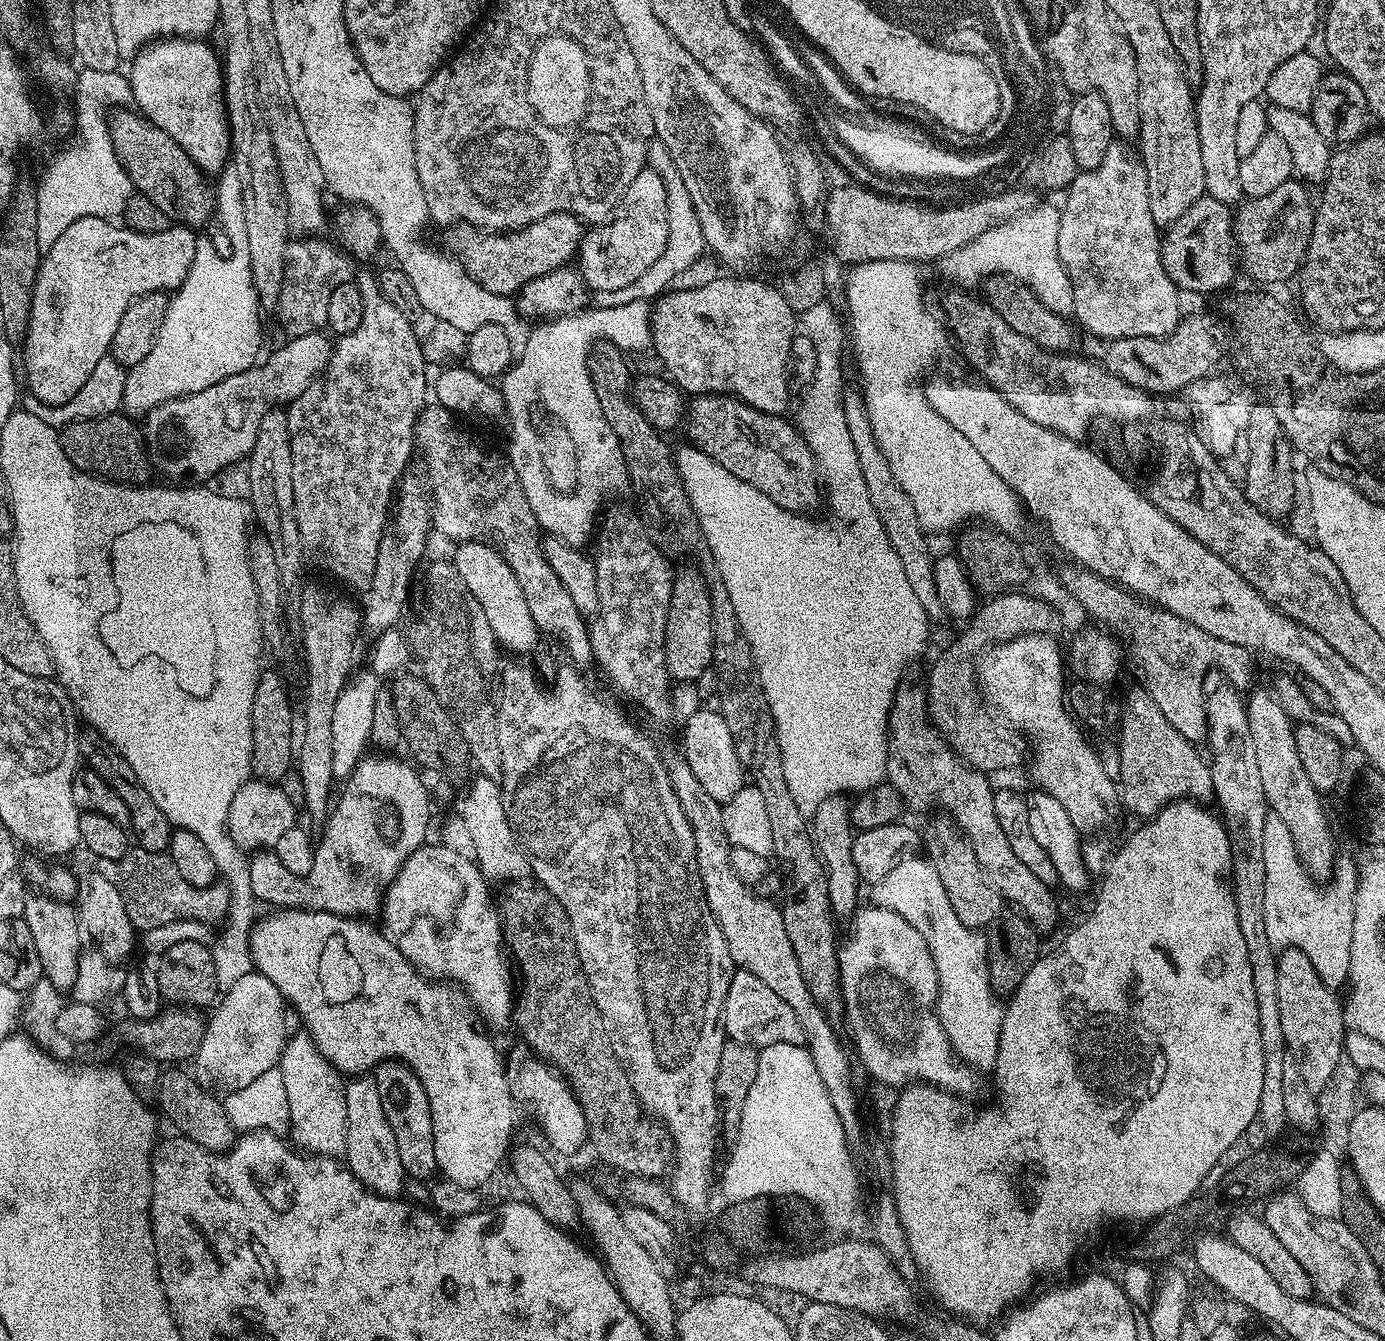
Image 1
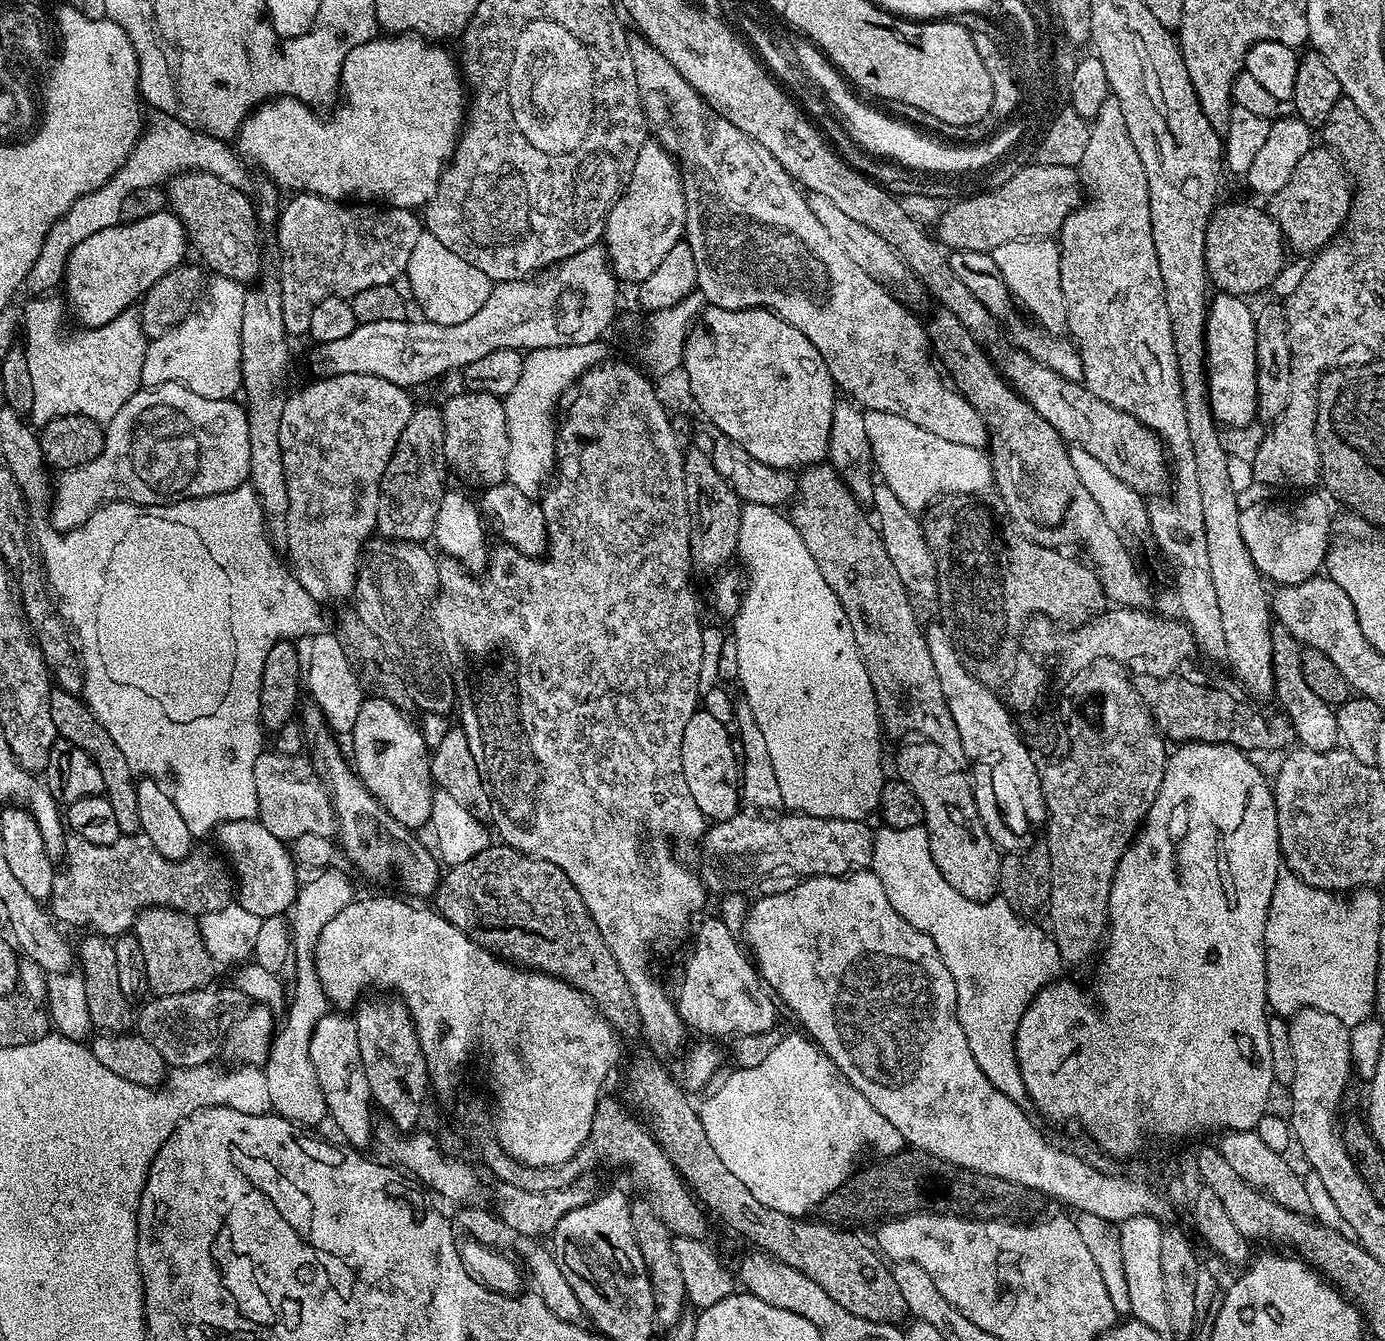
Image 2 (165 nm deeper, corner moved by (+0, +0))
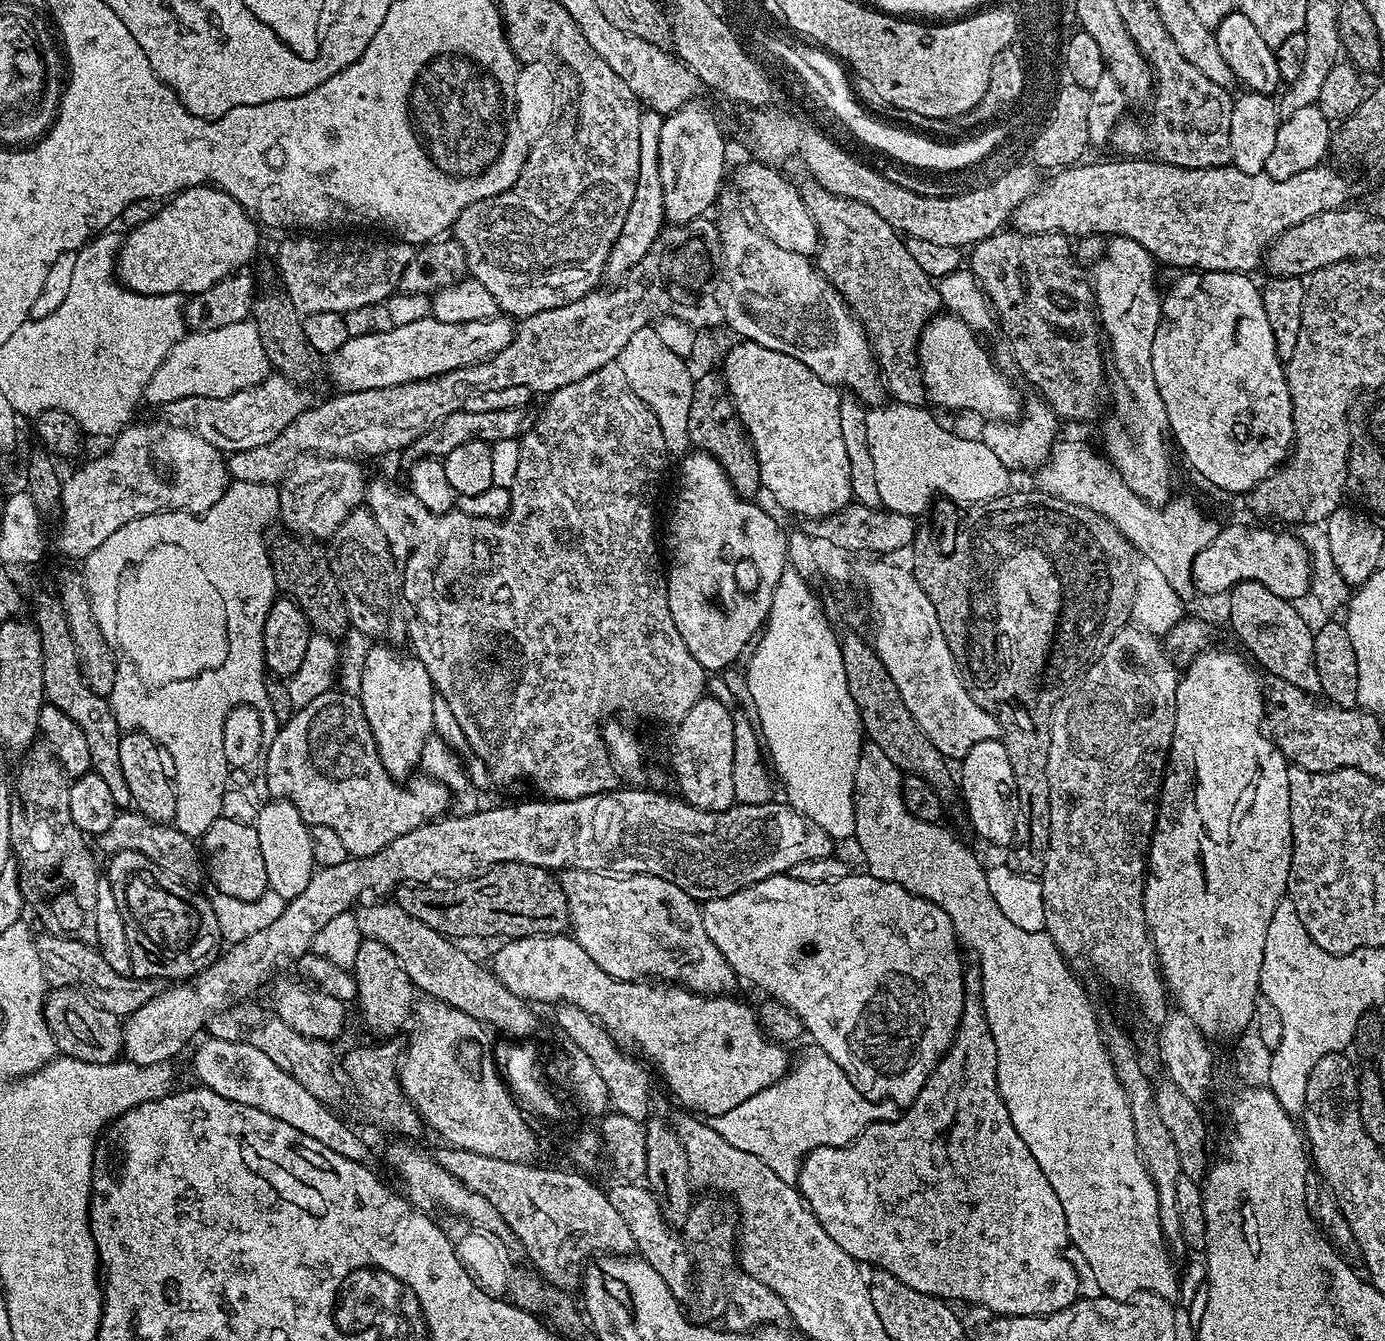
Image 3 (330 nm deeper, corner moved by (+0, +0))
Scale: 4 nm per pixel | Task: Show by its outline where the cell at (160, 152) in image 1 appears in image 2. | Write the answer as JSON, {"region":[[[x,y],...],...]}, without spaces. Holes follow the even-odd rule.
{"region":[[[181,170],[166,184],[167,207],[180,219],[191,247],[196,247],[197,254],[205,261],[200,260],[208,268],[212,267],[215,275],[226,276],[245,286],[251,285],[261,275],[262,225],[257,205],[252,205],[248,199],[249,193],[222,182],[222,178],[214,174],[199,170]]]}

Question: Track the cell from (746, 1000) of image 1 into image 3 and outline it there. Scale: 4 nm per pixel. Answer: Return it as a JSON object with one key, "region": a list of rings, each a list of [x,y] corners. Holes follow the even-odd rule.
{"region":[[[572,866],[564,874],[564,877],[562,875],[559,877],[558,883],[563,888],[564,897],[568,903],[570,935],[572,939],[578,942],[578,946],[582,946],[582,950],[586,950],[586,954],[590,954],[590,958],[594,958],[594,962],[598,962],[598,966],[602,966],[602,970],[606,970],[606,974],[610,974],[615,980],[648,980],[649,978],[655,978],[660,982],[678,984],[681,988],[688,989],[689,992],[700,993],[701,996],[723,996],[735,993],[736,984],[738,985],[736,971],[730,966],[730,962],[726,962],[726,958],[722,958],[722,952],[718,950],[718,946],[714,946],[714,942],[710,942],[710,936],[706,934],[704,923],[700,918],[701,905],[693,900],[690,894],[686,894],[686,890],[674,886],[674,882],[666,882],[666,878],[648,876],[645,872],[609,874],[606,872],[587,872]]]}

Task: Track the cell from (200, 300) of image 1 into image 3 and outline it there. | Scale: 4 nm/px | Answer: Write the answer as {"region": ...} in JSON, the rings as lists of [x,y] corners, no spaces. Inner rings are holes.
{"region":[[[249,318],[230,322],[230,326],[222,326],[218,330],[185,334],[172,346],[162,366],[154,370],[154,378],[150,378],[144,391],[144,400],[163,406],[191,396],[226,398],[243,388],[253,388],[269,374],[270,365],[266,350],[262,350],[262,338],[258,338],[258,326]]]}

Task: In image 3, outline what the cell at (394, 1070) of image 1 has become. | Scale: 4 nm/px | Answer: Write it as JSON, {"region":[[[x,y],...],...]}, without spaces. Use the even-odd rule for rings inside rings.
{"region":[[[363,939],[358,954],[350,969],[354,977],[354,1000],[360,1003],[364,1024],[372,1032],[396,1032],[404,1023],[409,1023],[414,1012],[414,989],[412,979],[402,970],[402,962],[382,942]]]}

